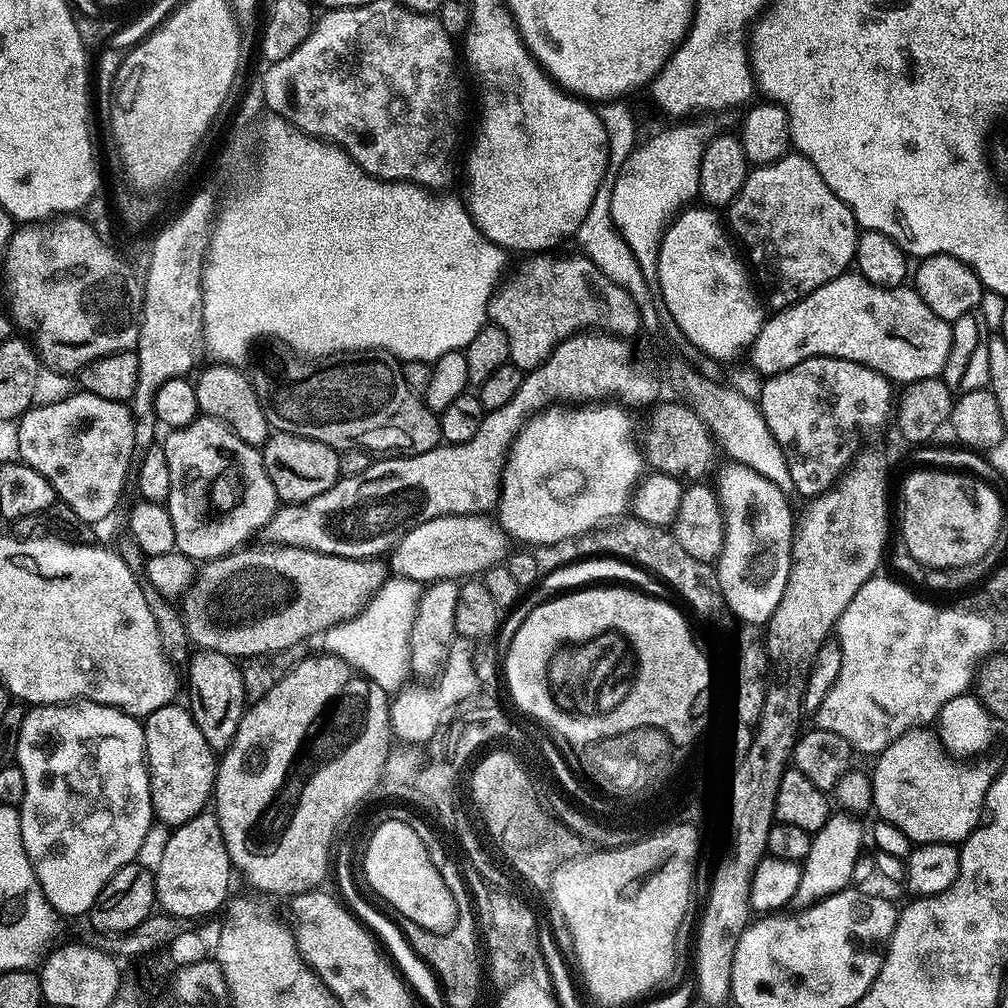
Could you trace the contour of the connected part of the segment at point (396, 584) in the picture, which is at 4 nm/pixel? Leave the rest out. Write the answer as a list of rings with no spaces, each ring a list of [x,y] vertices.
[[[399,574],[384,581],[384,584],[369,598],[368,604],[354,618],[341,624],[335,624],[330,630],[322,634],[324,640],[323,651],[329,656],[336,656],[355,668],[365,680],[377,684],[383,692],[396,694],[405,687],[404,679],[409,679],[410,669],[410,630],[414,626],[414,618],[420,601],[421,585],[414,580],[408,580]]]

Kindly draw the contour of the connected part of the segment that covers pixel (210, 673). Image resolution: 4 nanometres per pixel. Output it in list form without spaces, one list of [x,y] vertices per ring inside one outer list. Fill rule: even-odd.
[[[200,648],[189,655],[186,668],[188,668],[186,707],[192,713],[194,722],[198,722],[198,730],[202,730],[202,738],[206,738],[213,752],[223,754],[232,745],[234,734],[246,711],[240,664],[226,654]]]

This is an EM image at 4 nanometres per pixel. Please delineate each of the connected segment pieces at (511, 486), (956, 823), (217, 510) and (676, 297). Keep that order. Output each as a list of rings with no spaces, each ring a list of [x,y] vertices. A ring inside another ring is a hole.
[[[604,402],[577,410],[552,408],[525,423],[508,451],[498,505],[498,523],[513,541],[521,540],[524,546],[559,545],[619,517],[625,511],[630,502],[630,491],[642,474],[641,451],[627,441],[627,415],[629,413],[623,407]]]
[[[917,726],[905,736],[899,736],[889,748],[879,753],[874,771],[873,786],[880,818],[898,826],[915,845],[956,844],[963,842],[981,827],[986,812],[988,788],[994,779],[993,769],[971,768],[968,764],[956,764],[957,757],[946,747],[943,739],[935,731]]]
[[[201,415],[185,428],[174,428],[162,440],[166,454],[166,466],[170,466],[170,494],[166,507],[170,522],[174,522],[175,551],[181,552],[195,562],[219,560],[241,547],[251,532],[265,529],[278,507],[276,491],[266,474],[264,458],[259,447],[242,442],[232,431]]]
[[[699,207],[684,210],[689,212],[681,211],[665,227],[660,238],[660,253],[656,263],[656,280],[658,285],[660,284],[658,296],[662,301],[663,311],[698,350],[704,351],[716,360],[727,362],[734,359],[743,348],[744,351],[751,349],[756,343],[766,319],[766,311],[764,312],[751,282],[748,281],[748,272],[744,269],[739,254],[732,249],[732,244],[728,241],[730,232],[725,221],[721,217],[720,221],[716,217],[719,215],[711,207]]]

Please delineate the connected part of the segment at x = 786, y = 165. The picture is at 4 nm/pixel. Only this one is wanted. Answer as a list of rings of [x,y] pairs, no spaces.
[[[789,154],[773,164],[753,167],[742,190],[727,209],[726,220],[731,231],[735,235],[737,232],[741,242],[752,251],[752,260],[760,267],[761,274],[768,276],[772,283],[771,307],[776,310],[795,304],[803,296],[818,290],[818,286],[826,286],[826,282],[849,271],[856,258],[858,225],[854,214],[846,202],[826,186],[822,174],[818,174],[810,161],[799,154]]]

